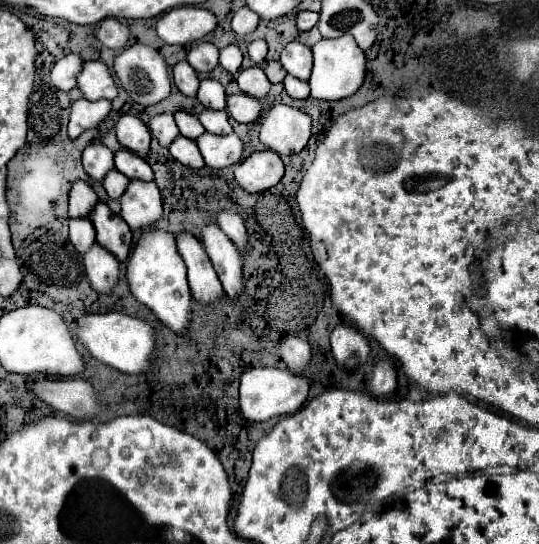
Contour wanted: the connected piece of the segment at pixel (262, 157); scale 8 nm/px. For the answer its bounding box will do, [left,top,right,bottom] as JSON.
[235,151,283,193]

